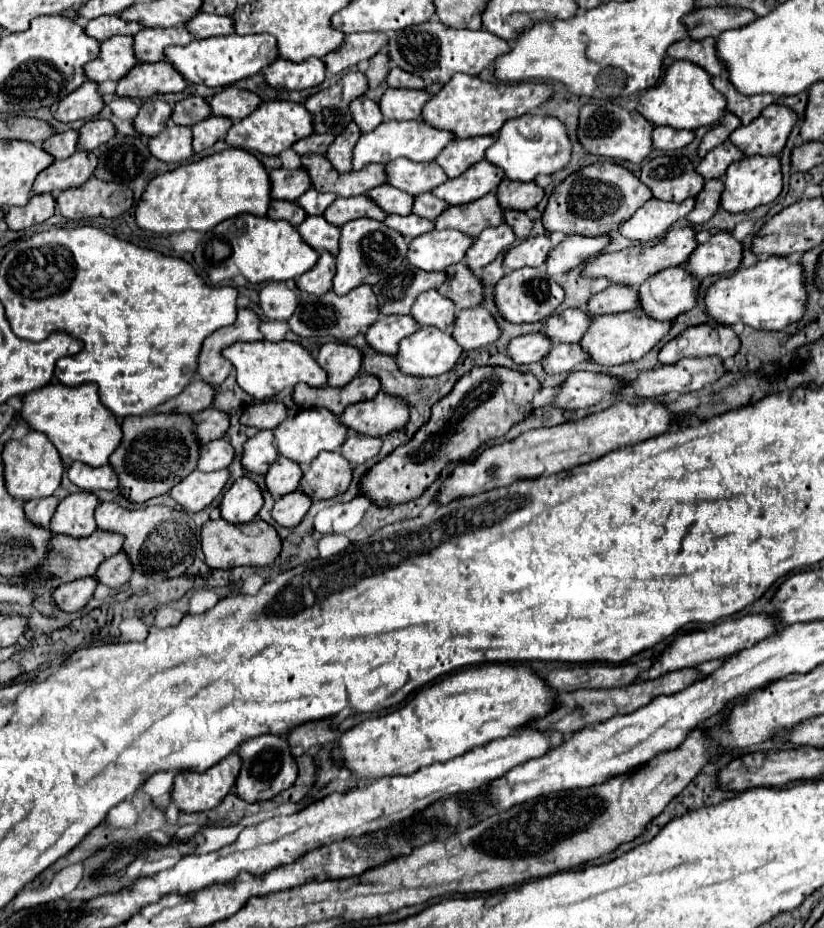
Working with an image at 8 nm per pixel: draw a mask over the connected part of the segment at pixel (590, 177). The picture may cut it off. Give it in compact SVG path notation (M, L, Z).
M599 161L571 173L549 197L547 209L543 213L543 225L547 231L563 231L567 235L579 233L609 233L625 223L647 199L651 199L651 191L639 183L639 177L633 175L627 167Z

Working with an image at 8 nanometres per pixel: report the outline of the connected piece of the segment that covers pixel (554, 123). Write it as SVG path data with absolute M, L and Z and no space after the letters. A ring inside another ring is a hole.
M523 115L509 119L501 127L497 141L487 149L485 159L501 167L513 181L533 181L537 175L553 175L555 171L561 171L571 161L571 149L571 139L559 119L551 115Z

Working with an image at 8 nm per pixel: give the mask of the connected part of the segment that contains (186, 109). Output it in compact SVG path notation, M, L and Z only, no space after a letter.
M197 95L179 101L173 109L173 121L177 125L187 125L187 127L207 119L209 115L211 115L209 103L203 97L197 97Z

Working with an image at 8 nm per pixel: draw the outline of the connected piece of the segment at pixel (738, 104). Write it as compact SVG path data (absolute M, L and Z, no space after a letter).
M713 77L711 83L727 97L727 109L735 113L743 125L751 123L767 105L777 101L775 95L743 95L731 87L731 81L727 77Z

